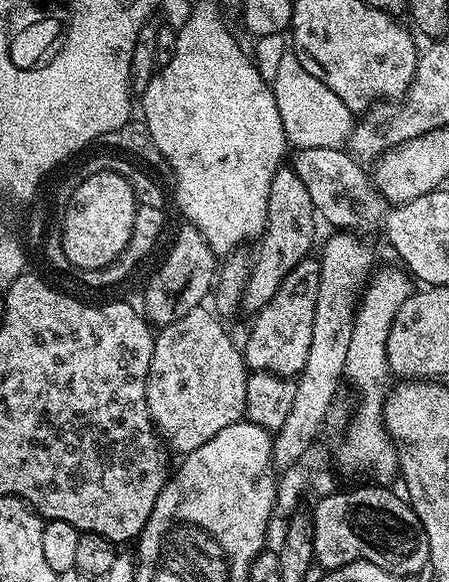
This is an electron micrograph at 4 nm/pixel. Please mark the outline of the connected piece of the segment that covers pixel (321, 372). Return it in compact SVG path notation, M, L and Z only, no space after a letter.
M337 230L332 234L334 236L322 246L321 253L319 253L321 262L319 266L319 298L315 298L315 322L311 322L311 346L307 350L307 366L296 377L295 402L291 405L287 422L283 422L283 426L273 436L273 463L278 469L289 468L304 458L305 451L308 450L317 436L317 431L329 416L329 407L332 406L333 399L337 396L337 387L343 384L347 350L351 347L355 301L375 268L373 252L369 249L368 242L360 240L356 231Z

